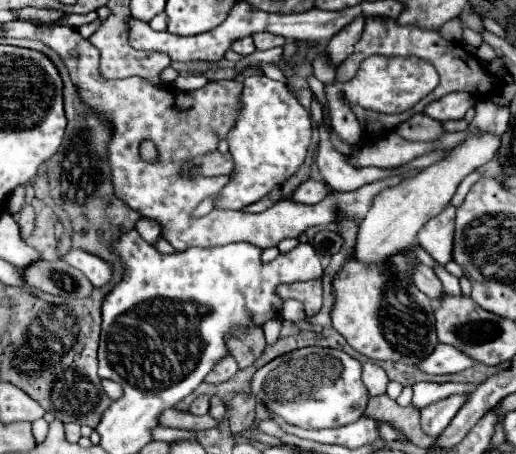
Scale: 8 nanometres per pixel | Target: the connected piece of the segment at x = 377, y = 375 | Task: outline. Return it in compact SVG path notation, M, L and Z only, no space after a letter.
M366 362L364 364L364 372L362 372L362 382L368 388L370 396L380 396L380 394L386 392L388 376L380 366L376 366L372 362Z

